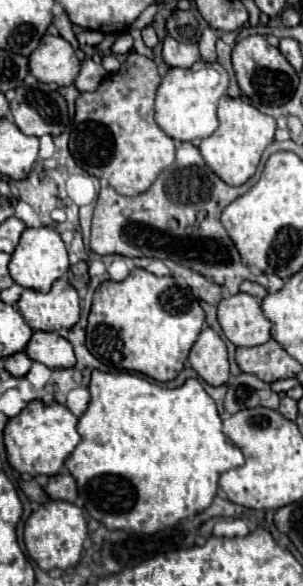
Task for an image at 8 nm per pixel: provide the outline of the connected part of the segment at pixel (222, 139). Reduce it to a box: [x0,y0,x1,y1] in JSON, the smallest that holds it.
[200,93,276,187]

